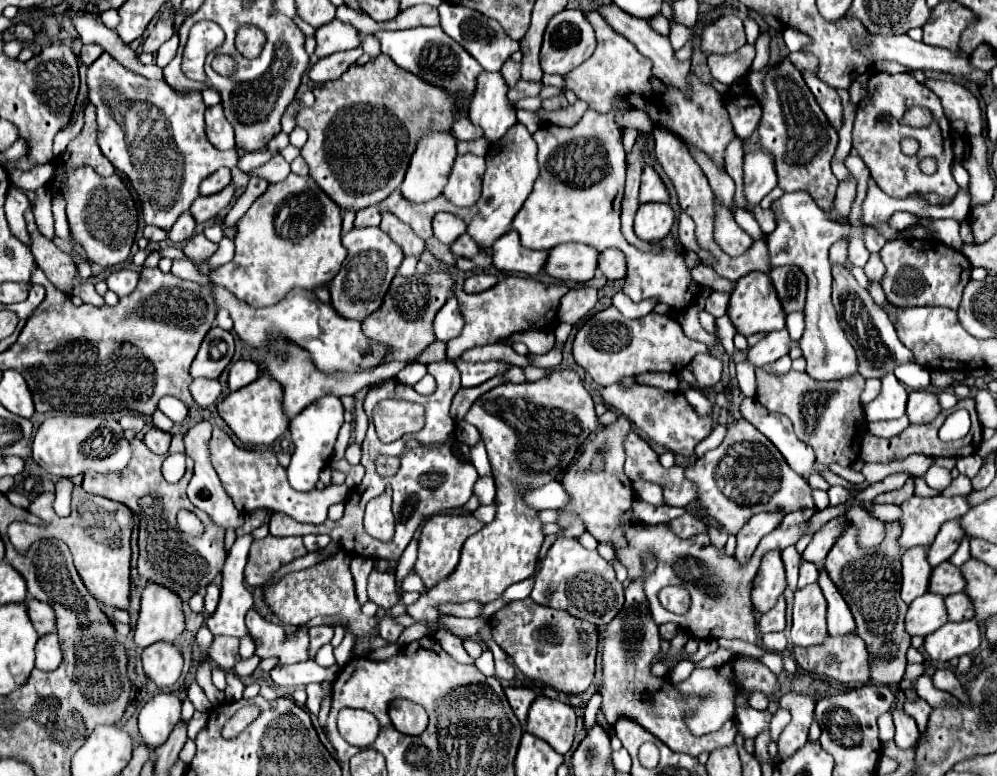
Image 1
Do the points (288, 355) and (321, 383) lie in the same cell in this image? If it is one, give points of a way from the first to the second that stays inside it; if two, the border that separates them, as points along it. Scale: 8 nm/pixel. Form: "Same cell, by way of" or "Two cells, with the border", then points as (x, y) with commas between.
Same cell, by way of (313, 385)

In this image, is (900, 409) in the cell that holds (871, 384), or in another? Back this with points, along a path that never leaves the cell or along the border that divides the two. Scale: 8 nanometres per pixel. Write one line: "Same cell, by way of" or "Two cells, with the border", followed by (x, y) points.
Two cells, with the border (863, 406), (869, 404), (870, 402), (872, 402), (872, 400), (875, 400), (878, 397), (878, 394), (880, 394), (880, 392), (882, 391), (881, 379)

